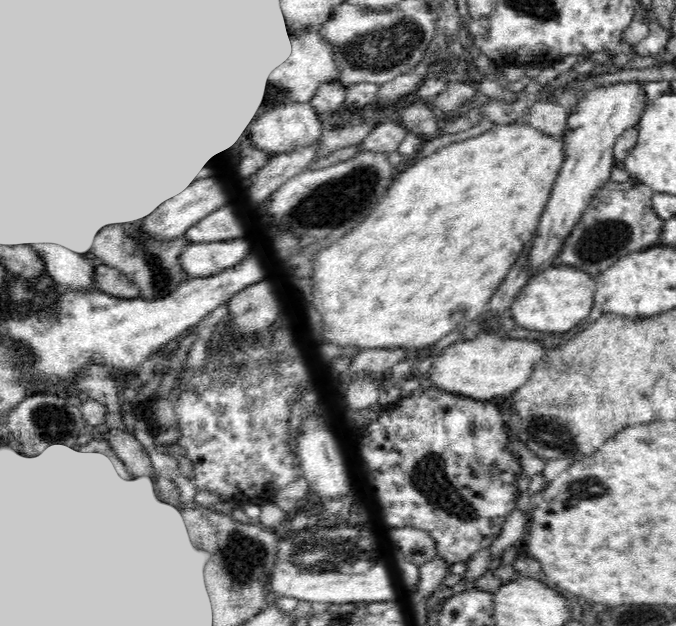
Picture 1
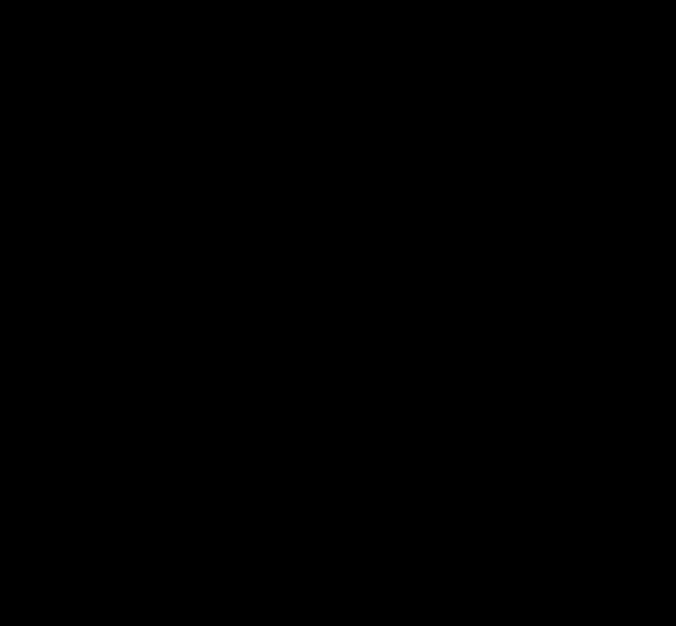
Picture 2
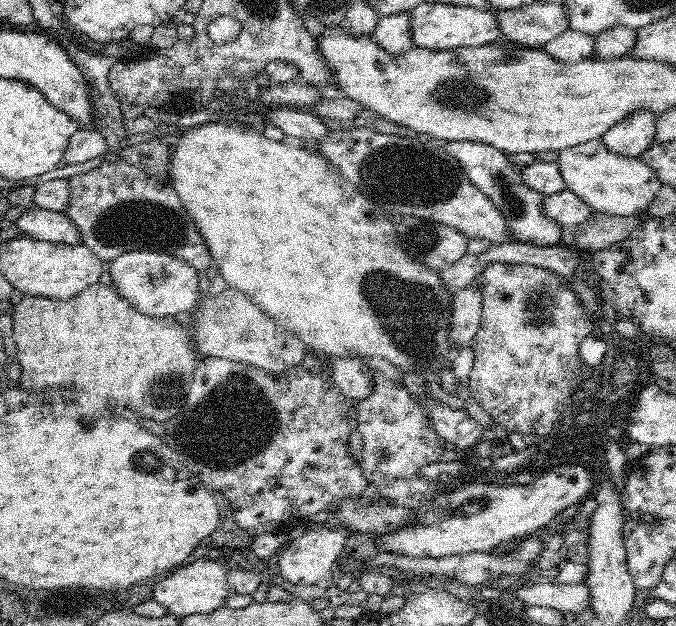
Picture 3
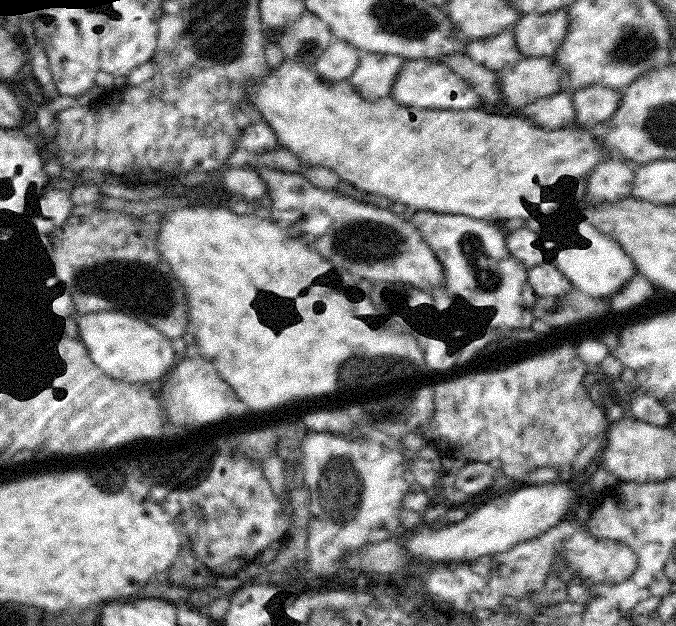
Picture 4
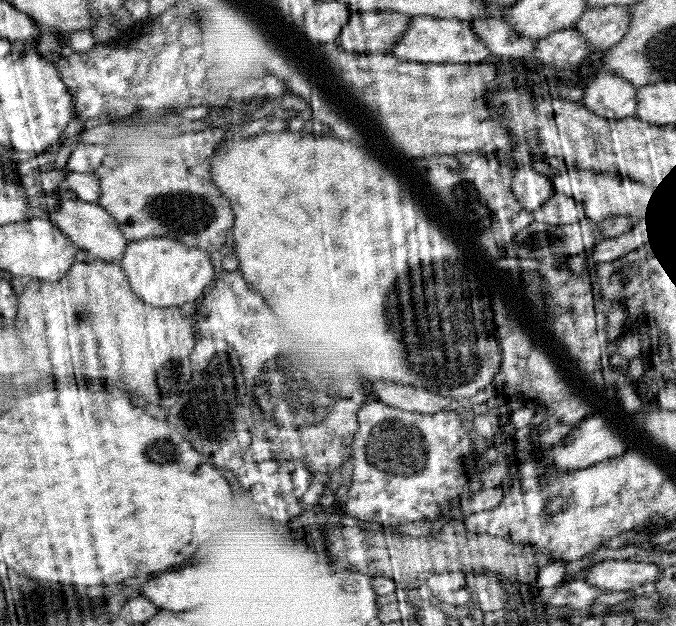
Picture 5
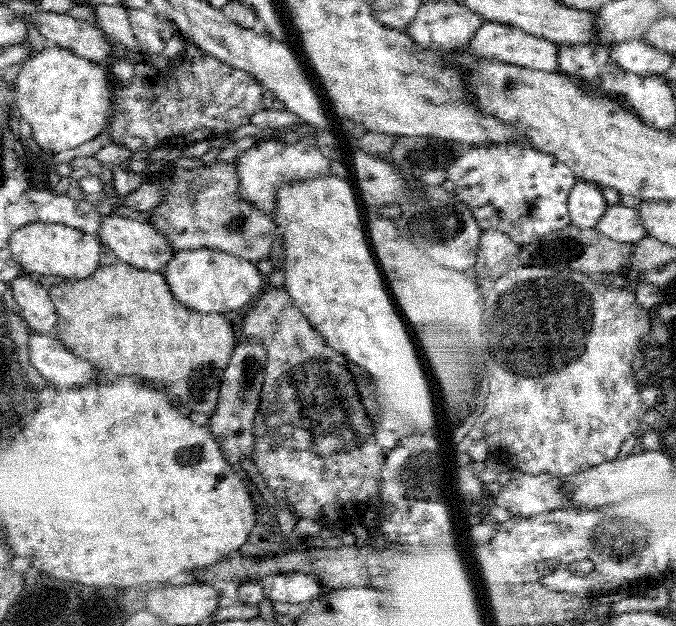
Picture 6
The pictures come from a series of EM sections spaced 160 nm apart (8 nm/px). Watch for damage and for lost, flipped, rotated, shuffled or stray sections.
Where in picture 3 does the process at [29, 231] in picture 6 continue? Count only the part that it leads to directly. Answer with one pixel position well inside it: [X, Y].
[37, 267]

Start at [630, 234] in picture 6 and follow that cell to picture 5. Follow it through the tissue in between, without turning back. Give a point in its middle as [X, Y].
[563, 208]

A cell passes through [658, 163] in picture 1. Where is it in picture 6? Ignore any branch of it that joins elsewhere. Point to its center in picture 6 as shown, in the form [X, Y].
[67, 99]

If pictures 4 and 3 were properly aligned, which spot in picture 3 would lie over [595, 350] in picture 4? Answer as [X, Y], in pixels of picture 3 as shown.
[643, 325]

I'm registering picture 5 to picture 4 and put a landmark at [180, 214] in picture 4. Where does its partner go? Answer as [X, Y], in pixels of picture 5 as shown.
[214, 135]

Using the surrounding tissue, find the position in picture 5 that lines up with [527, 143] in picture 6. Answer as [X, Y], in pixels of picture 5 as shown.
[474, 134]

